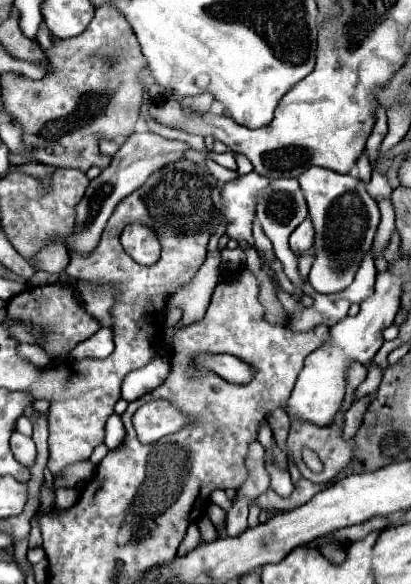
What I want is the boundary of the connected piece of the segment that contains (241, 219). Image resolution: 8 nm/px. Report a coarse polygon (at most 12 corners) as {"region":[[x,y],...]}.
{"region":[[250,172],[222,186],[226,234],[254,247],[254,196],[270,180]]}

